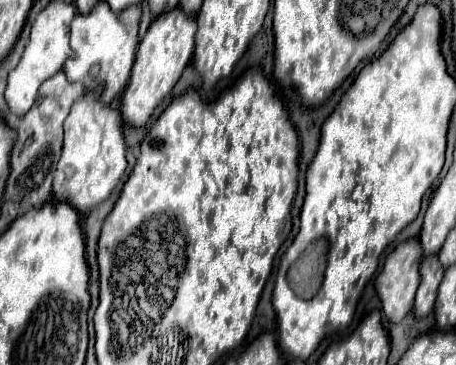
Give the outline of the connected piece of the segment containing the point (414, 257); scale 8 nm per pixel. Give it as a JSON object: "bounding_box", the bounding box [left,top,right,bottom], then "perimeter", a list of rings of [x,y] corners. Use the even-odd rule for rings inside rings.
{"bounding_box":[377,239,423,323],"perimeter":[[[407,239],[391,251],[391,255],[387,257],[387,261],[383,265],[383,271],[377,277],[377,293],[383,303],[385,317],[393,323],[399,323],[413,309],[413,299],[415,299],[417,287],[421,283],[421,275],[419,275],[421,259],[423,259],[423,247],[421,247],[419,239]]]}

